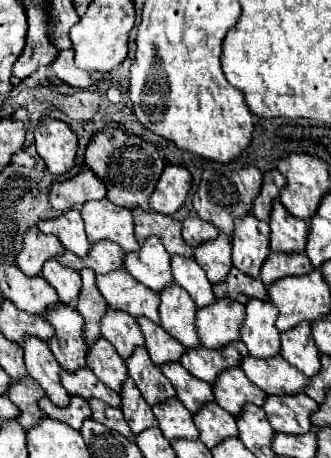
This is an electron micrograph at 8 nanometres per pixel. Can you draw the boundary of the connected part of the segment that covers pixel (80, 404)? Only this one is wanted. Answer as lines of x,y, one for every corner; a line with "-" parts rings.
46,397
38,405
40,405
40,409
44,411
46,417
62,421
62,423
70,425
72,429
80,429
82,423
92,417
92,411
90,411
86,399
74,399
74,397
70,397
70,405
66,409
54,407
54,403
50,403
50,399
46,399

